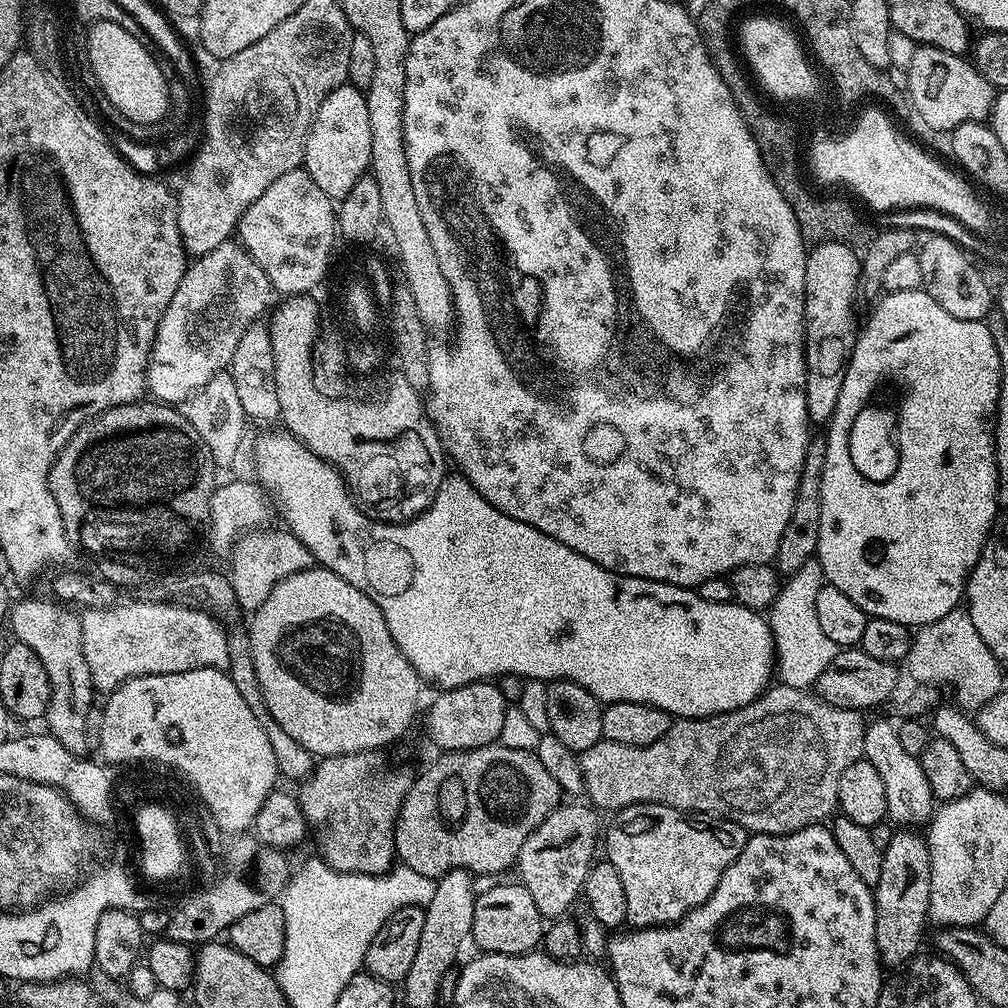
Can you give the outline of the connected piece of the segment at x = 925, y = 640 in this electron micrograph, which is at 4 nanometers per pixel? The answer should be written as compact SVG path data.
M963 607L942 614L938 622L921 624L915 629L912 645L908 651L906 667L920 686L941 686L949 684L956 691L955 703L964 710L979 710L1002 691L1000 671L1002 665L996 655L982 642L974 626L974 618Z

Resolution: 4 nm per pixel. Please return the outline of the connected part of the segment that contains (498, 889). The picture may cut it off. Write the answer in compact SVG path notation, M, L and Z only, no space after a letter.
M519 882L513 884L496 884L493 888L481 891L476 898L474 918L472 922L471 943L477 944L481 953L510 954L520 956L523 952L530 952L541 947L544 939L546 917L540 913L538 906L534 906L534 898L530 898L530 890L526 890Z

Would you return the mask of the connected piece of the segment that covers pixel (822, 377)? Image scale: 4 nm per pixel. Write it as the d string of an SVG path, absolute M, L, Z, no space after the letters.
M822 240L815 245L816 249L808 252L806 262L806 286L804 287L804 361L806 362L806 410L809 421L813 425L827 425L831 421L834 410L838 406L838 394L848 369L848 360L856 345L858 320L856 324L856 308L852 303L856 300L856 287L861 287L860 262L857 249L840 240Z

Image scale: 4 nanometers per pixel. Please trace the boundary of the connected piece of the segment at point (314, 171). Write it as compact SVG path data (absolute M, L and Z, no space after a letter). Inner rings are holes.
M349 82L338 86L324 99L322 106L318 106L304 143L304 171L314 178L314 182L318 182L320 189L326 190L334 202L350 194L350 186L354 186L354 182L369 171L372 163L368 98L354 84Z

